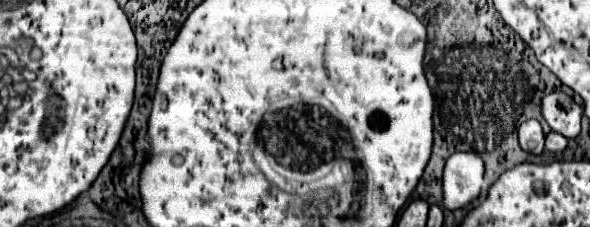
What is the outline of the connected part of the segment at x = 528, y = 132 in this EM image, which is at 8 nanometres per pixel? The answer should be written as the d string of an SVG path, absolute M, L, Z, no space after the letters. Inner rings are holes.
M526 120L518 128L520 148L530 154L540 154L544 150L544 132L538 120Z

